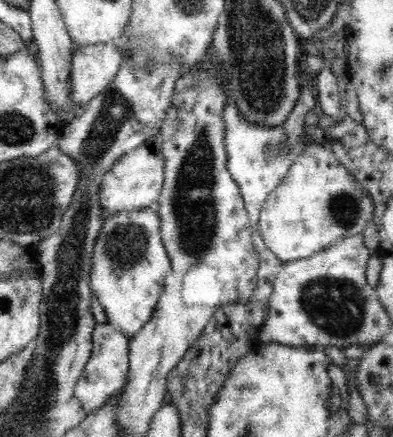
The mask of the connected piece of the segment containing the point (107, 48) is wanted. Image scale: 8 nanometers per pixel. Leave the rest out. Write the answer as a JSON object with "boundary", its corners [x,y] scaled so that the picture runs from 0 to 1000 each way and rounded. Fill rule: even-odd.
{"boundary":[[[295,98],[196,105],[178,149],[181,233],[216,245],[280,192],[310,137]]]}

